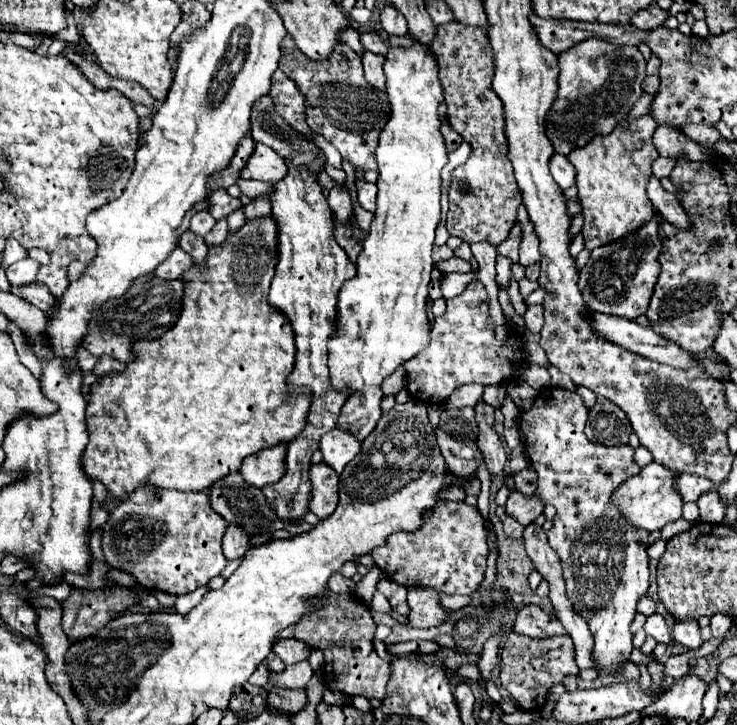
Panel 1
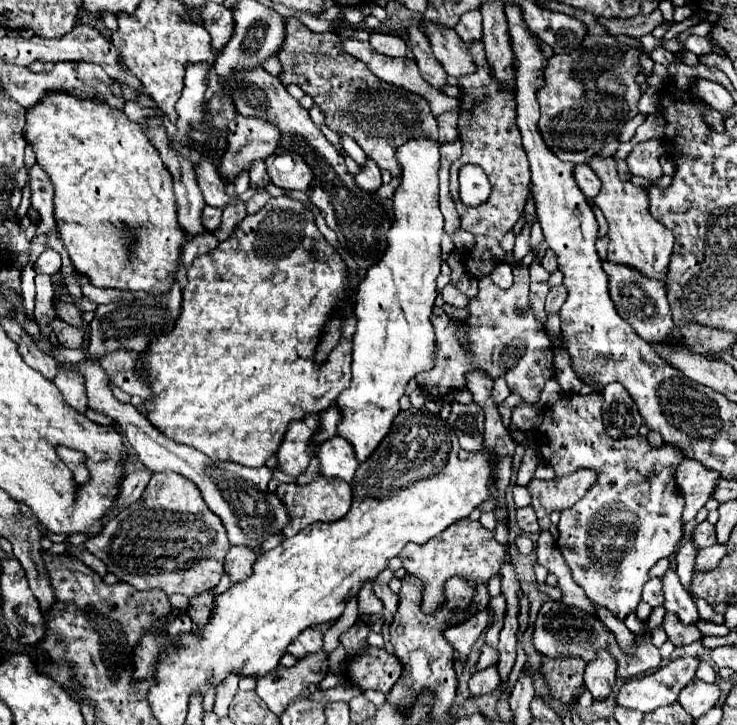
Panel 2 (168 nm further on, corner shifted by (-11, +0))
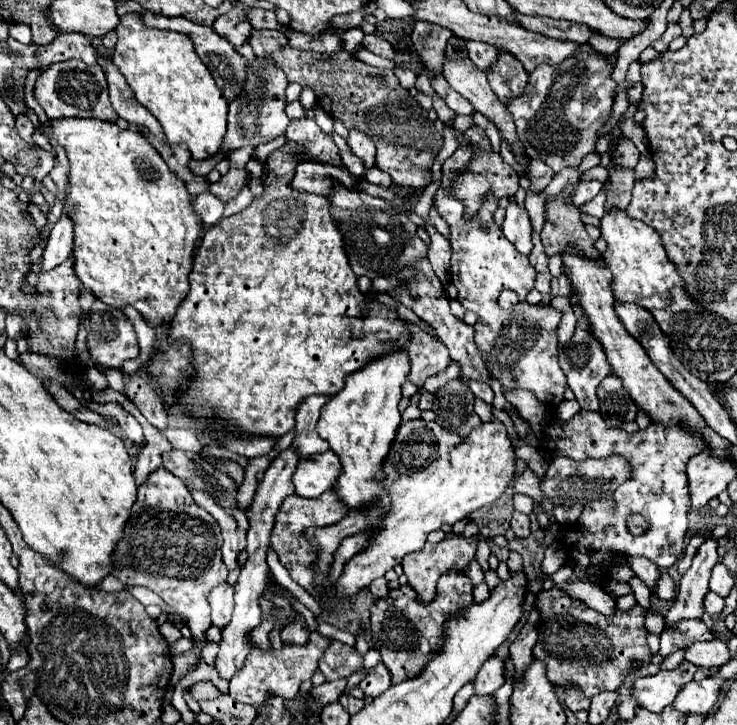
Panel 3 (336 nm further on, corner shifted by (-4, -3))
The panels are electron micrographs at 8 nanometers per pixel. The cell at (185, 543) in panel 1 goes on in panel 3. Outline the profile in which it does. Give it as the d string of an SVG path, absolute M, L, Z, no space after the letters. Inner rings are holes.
M158 467L138 487L138 499L124 527L124 539L116 547L114 577L122 579L126 585L142 585L154 591L176 615L180 615L186 621L186 625L192 631L192 641L198 645L198 649L202 649L206 641L206 629L210 627L208 593L212 591L212 587L224 583L228 577L228 569L222 563L220 547L222 533L216 519L212 519L208 511L196 505L190 491L184 487L184 483L180 483L176 475L172 475L164 467Z

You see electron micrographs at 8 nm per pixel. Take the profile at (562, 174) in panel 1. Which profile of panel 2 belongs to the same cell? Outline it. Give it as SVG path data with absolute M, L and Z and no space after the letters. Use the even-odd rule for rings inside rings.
M575 164L575 182L589 200L599 194L601 184L599 184L599 178L595 176L595 172L589 168L589 164Z

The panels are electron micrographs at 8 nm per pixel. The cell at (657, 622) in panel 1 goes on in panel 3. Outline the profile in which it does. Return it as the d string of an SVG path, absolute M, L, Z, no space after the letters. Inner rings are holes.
M688 619L684 623L676 623L676 627L668 627L660 635L660 657L668 657L670 653L690 647L696 641L712 641L714 635L702 619Z

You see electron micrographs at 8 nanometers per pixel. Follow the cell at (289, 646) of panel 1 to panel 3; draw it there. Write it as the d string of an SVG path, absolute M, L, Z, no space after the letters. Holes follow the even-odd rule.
M296 617L292 623L284 625L284 631L280 631L282 635L282 641L284 643L294 643L294 645L300 645L300 643L306 643L308 635L310 635L310 629L308 625L304 623L304 619Z

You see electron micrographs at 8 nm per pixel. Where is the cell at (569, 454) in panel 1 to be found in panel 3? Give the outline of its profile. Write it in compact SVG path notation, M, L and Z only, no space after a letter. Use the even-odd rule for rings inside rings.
M578 411L570 421L556 421L546 427L548 439L554 441L556 449L552 457L564 455L576 461L584 459L604 459L608 455L624 455L632 463L632 479L622 483L610 499L592 501L586 505L578 519L576 529L568 529L564 547L570 549L568 559L576 565L582 577L590 577L596 583L602 583L596 577L602 563L610 555L644 555L654 563L662 563L664 569L674 565L684 553L684 539L688 533L688 509L690 509L690 491L686 479L686 463L696 453L708 447L700 429L680 427L680 425L662 425L650 421L646 429L636 433L626 433L604 423L600 413ZM630 513L640 513L648 519L650 531L646 535L632 535L626 527L626 517Z

